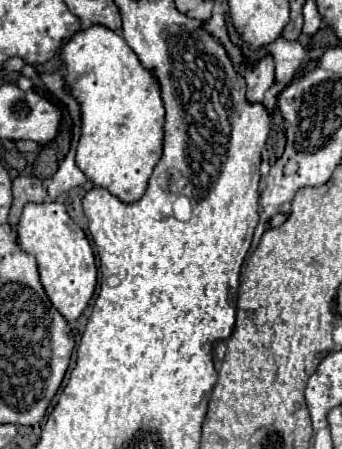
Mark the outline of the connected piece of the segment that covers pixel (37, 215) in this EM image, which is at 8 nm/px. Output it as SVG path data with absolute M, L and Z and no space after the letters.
M58 201L28 203L18 223L18 245L24 253L30 253L36 259L40 283L52 305L62 313L68 323L76 321L94 295L98 271L94 251L84 231L68 217L66 207Z

